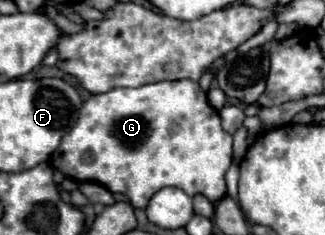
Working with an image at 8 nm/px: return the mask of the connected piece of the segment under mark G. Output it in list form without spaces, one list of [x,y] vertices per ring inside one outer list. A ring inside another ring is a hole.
[[[174,80],[174,82],[158,82],[158,84],[146,84],[140,88],[114,88],[110,92],[104,94],[94,94],[90,96],[82,108],[80,108],[80,118],[76,122],[76,126],[62,138],[58,150],[52,154],[52,164],[54,168],[58,168],[64,176],[76,180],[76,182],[98,182],[102,186],[106,186],[110,192],[120,192],[126,194],[132,202],[134,208],[144,208],[150,200],[150,196],[154,196],[154,192],[158,192],[158,188],[164,186],[176,186],[182,188],[188,196],[194,194],[204,194],[210,202],[218,202],[220,198],[226,196],[226,180],[224,174],[228,170],[232,162],[232,134],[228,134],[222,124],[220,124],[220,116],[218,110],[214,110],[208,100],[206,100],[206,92],[202,92],[202,88],[198,86],[198,82],[194,80]]]

